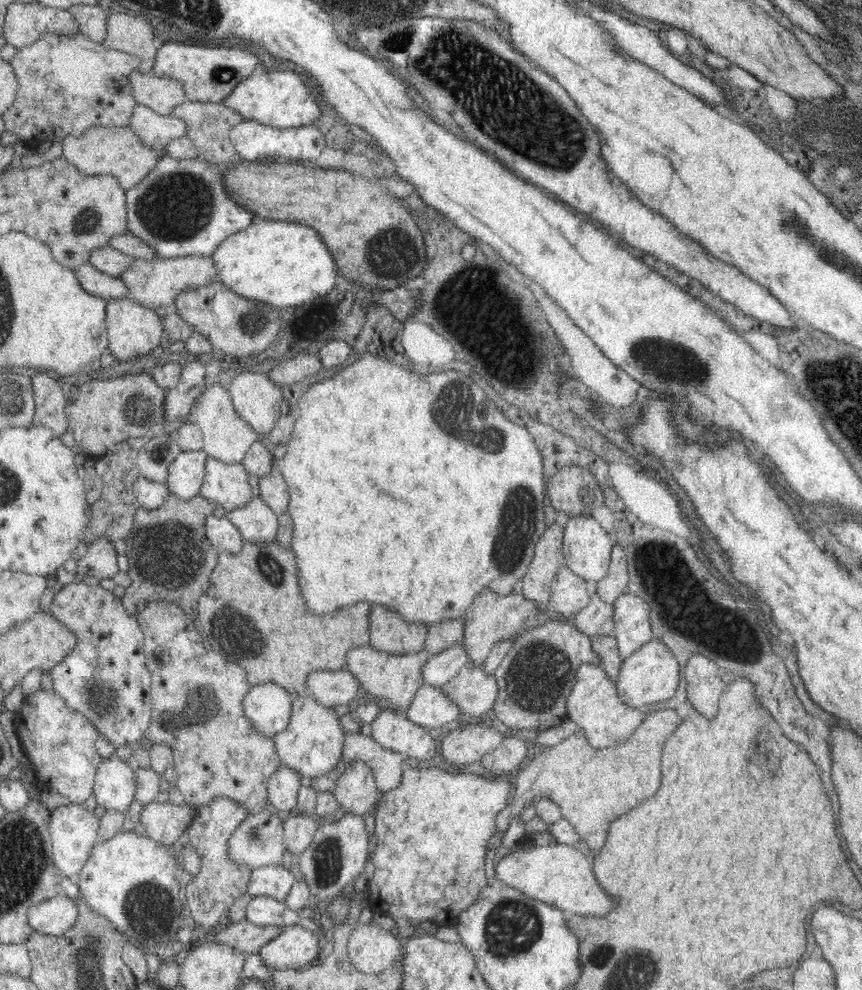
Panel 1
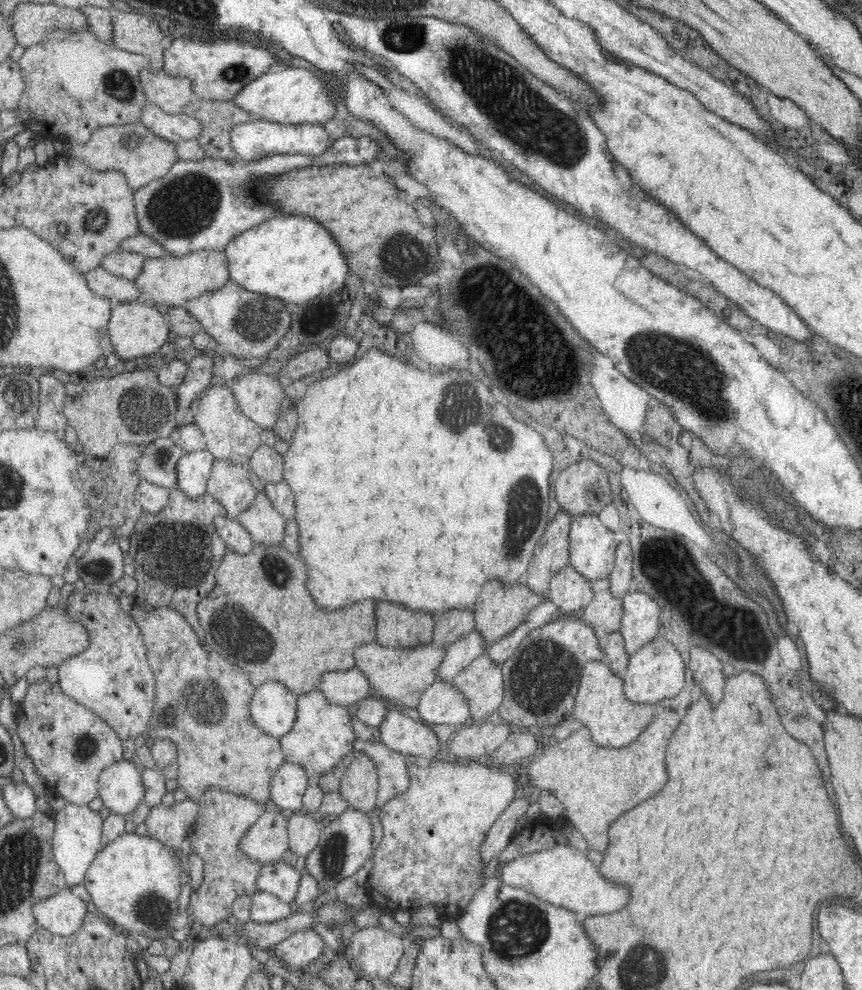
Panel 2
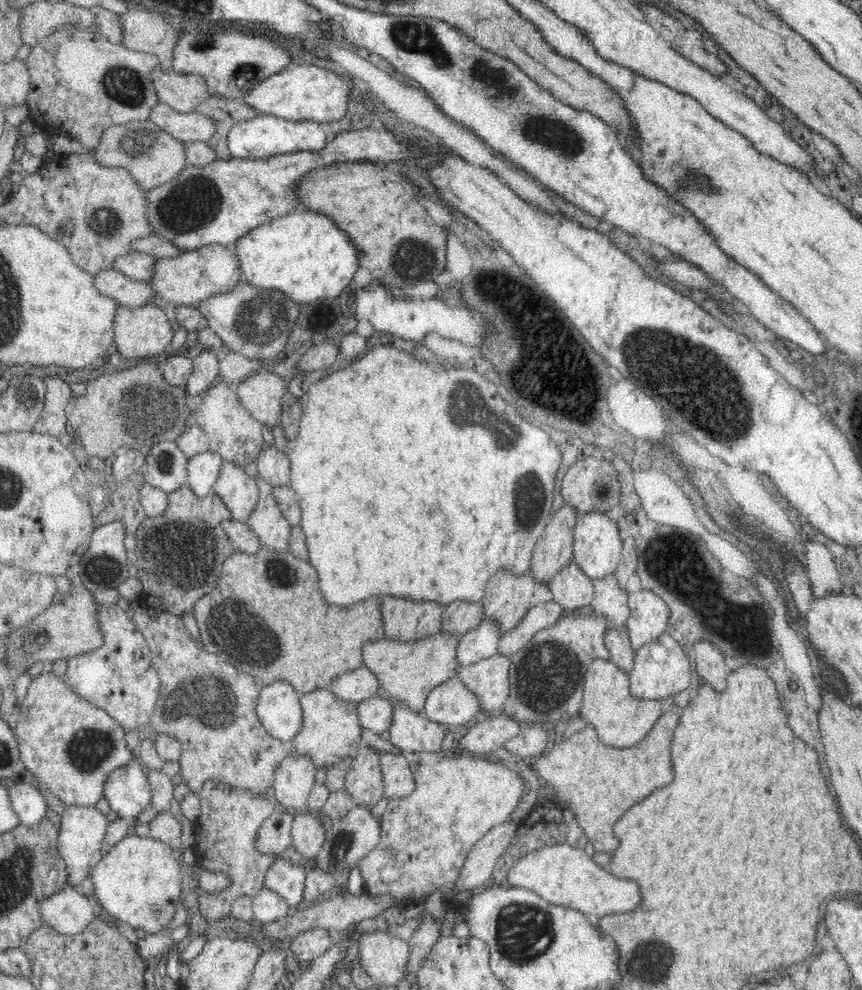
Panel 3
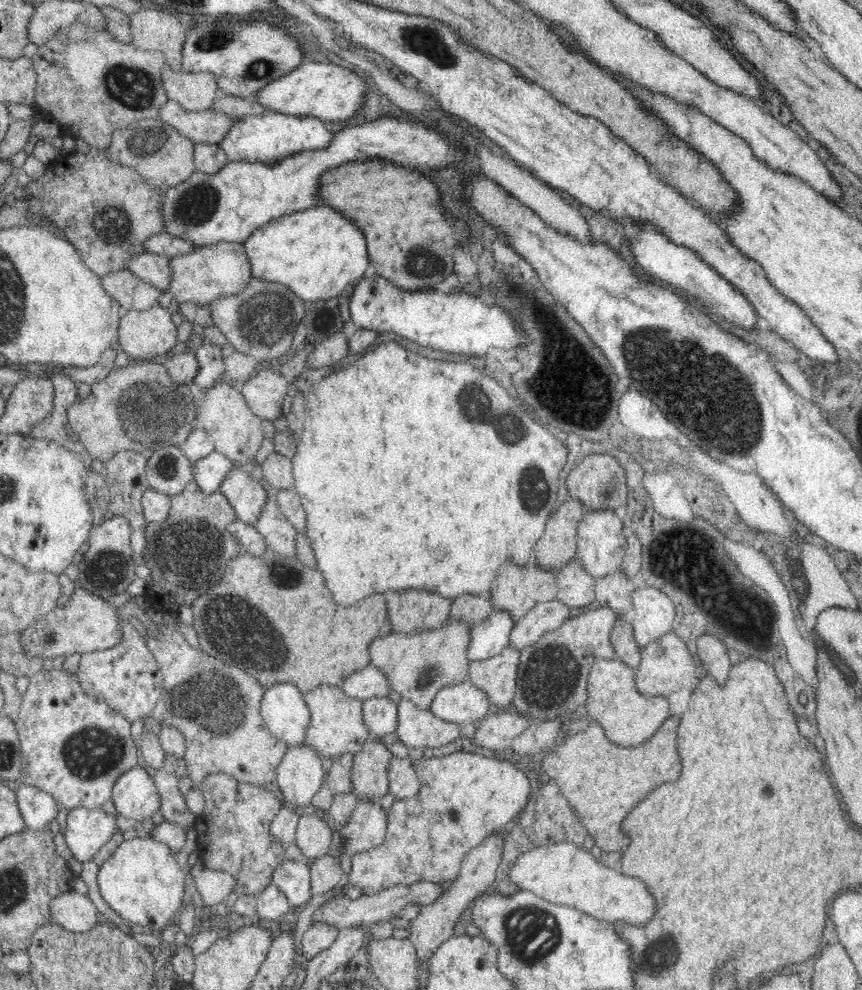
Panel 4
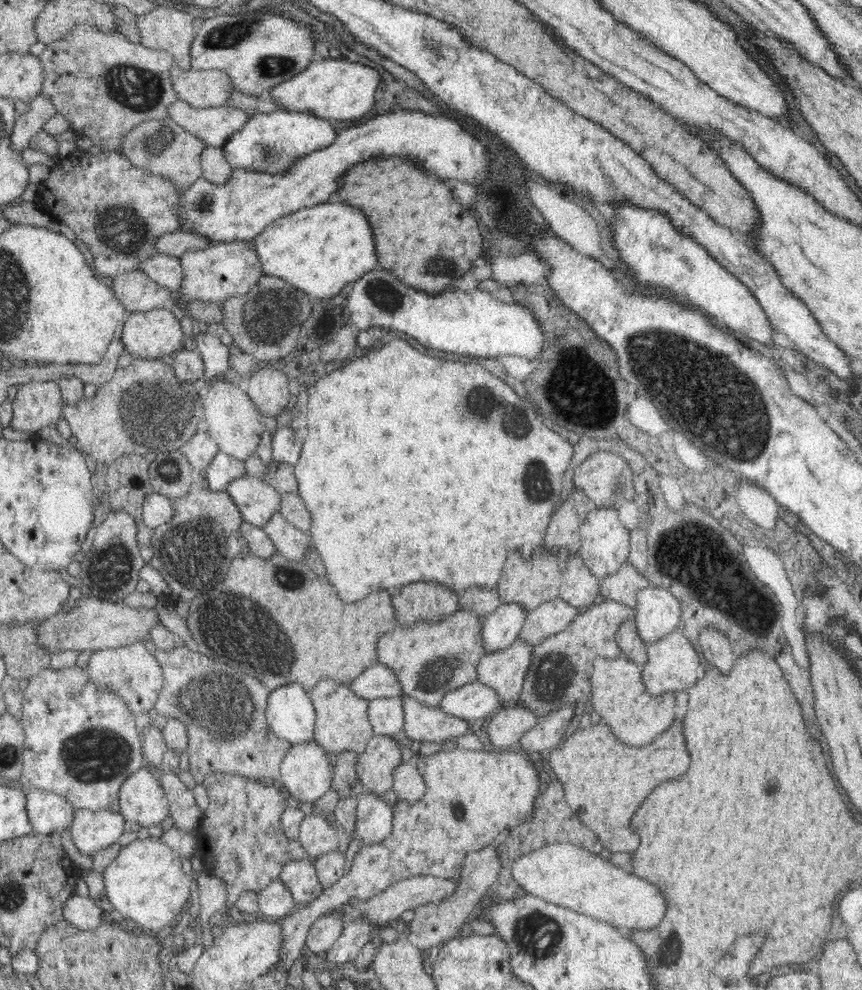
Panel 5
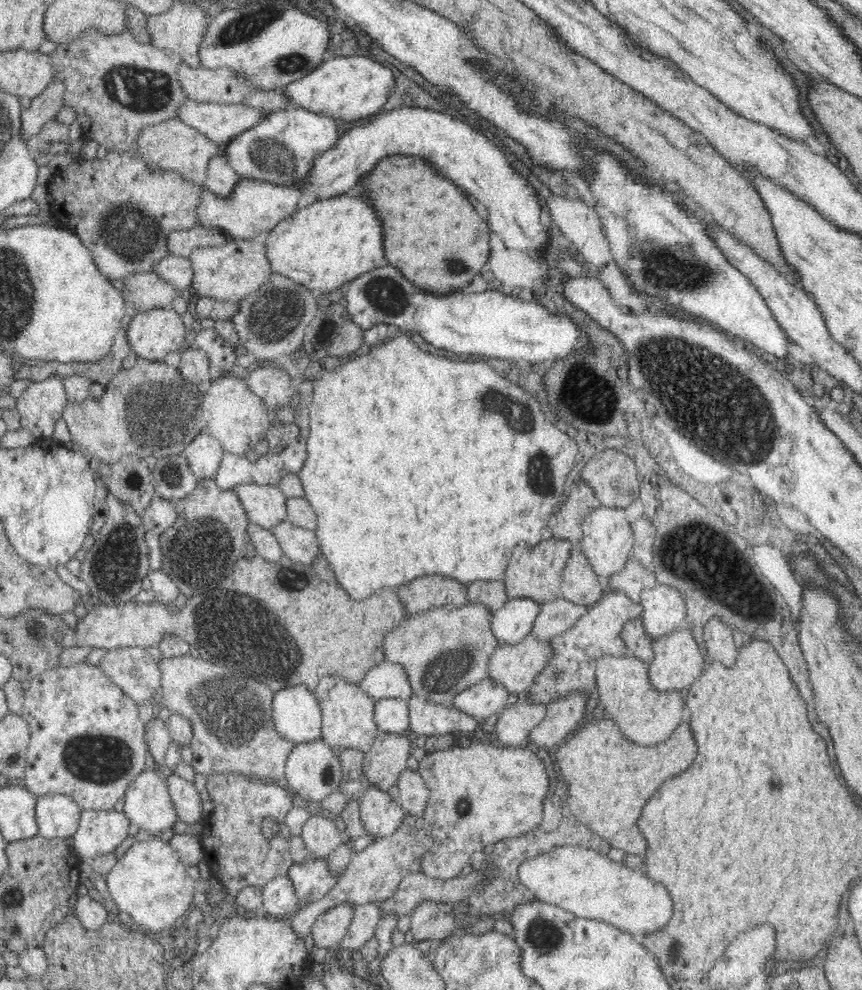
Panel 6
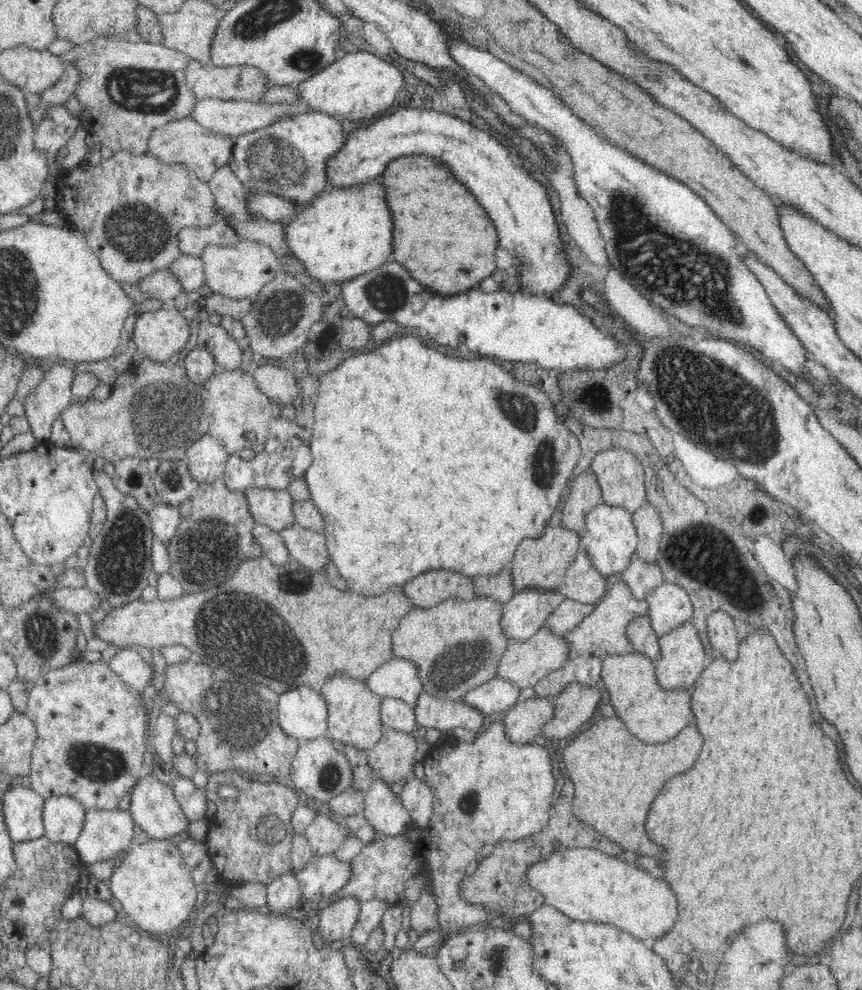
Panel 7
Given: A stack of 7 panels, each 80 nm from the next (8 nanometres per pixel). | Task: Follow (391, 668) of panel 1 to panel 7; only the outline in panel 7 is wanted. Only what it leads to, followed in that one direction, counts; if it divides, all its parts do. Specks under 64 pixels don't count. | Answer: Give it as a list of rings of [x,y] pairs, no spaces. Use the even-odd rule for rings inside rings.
[[[488,595],[474,597],[464,601],[450,597],[448,600],[428,608],[412,608],[399,622],[391,634],[393,640],[393,656],[412,661],[418,667],[418,674],[424,685],[424,692],[433,694],[436,698],[456,700],[464,698],[474,688],[487,684],[488,680],[497,677],[496,666],[502,654],[506,652],[509,638],[506,637],[500,618],[504,605]]]

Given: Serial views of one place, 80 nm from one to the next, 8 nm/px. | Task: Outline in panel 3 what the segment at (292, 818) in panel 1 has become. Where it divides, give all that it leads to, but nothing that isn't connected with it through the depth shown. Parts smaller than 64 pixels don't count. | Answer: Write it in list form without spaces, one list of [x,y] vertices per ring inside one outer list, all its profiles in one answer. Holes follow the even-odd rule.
[[[298,811],[291,831],[293,846],[298,852],[298,859],[308,863],[315,859],[323,848],[327,831],[314,813]]]

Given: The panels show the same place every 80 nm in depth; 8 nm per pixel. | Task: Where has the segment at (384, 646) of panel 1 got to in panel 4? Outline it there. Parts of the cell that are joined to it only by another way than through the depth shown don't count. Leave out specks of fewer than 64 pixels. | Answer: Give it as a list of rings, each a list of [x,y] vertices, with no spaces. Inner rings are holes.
[[[404,589],[388,598],[387,614],[392,631],[398,633],[415,633],[422,629],[437,629],[448,622],[448,614],[453,599],[448,599],[436,592],[422,589]]]

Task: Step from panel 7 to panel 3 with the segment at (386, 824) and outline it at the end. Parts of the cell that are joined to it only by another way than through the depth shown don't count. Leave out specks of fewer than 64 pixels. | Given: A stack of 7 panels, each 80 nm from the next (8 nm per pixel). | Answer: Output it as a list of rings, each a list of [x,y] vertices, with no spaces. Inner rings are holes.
[[[356,805],[342,819],[342,830],[350,834],[350,846],[346,850],[344,868],[355,869],[362,857],[378,846],[381,839],[381,822],[368,807]]]

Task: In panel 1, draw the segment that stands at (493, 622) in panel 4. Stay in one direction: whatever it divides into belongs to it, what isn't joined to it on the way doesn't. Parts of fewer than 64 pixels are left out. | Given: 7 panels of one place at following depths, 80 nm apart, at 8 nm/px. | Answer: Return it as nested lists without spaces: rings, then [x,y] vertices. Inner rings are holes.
[[[454,645],[441,653],[432,654],[422,666],[422,674],[425,685],[444,687],[468,662],[468,651],[464,645]]]

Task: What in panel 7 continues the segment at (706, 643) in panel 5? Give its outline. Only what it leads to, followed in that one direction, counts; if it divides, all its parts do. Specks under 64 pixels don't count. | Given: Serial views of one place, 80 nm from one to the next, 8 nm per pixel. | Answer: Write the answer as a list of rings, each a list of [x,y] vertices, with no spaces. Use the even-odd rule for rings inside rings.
[[[714,611],[707,620],[706,628],[708,640],[715,654],[728,661],[736,660],[740,641],[732,616],[726,611]]]

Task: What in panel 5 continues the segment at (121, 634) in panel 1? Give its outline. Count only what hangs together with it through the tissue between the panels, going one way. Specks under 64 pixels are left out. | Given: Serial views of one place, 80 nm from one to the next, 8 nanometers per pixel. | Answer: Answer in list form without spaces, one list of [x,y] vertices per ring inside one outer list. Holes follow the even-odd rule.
[[[140,640],[124,647],[94,651],[84,669],[99,688],[105,688],[124,699],[134,716],[153,711],[164,688],[163,669]]]

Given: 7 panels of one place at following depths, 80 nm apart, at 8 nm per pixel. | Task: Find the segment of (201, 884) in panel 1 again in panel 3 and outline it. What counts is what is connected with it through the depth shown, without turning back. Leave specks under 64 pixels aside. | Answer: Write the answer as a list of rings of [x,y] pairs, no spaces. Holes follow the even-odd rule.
[[[208,780],[200,792],[201,812],[194,822],[196,858],[210,872],[226,873],[230,877],[228,888],[220,892],[201,890],[198,910],[210,924],[224,925],[231,920],[232,903],[242,895],[253,898],[264,887],[266,871],[280,856],[260,853],[254,847],[260,826],[279,808],[262,794],[248,789],[225,786],[222,781]]]

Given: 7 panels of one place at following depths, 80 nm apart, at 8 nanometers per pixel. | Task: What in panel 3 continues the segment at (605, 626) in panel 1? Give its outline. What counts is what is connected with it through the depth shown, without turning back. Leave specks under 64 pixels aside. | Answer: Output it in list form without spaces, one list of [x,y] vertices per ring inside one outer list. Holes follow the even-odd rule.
[[[614,574],[593,581],[594,598],[591,602],[592,615],[604,615],[608,627],[625,625],[630,616],[628,592],[620,589]]]

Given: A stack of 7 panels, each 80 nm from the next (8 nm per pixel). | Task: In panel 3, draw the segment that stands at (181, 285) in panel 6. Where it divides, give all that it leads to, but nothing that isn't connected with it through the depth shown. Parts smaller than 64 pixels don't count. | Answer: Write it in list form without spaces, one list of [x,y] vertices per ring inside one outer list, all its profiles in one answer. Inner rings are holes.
[[[131,251],[129,254],[118,256],[113,263],[113,269],[116,272],[122,272],[130,279],[150,283],[154,277],[153,273],[158,260],[160,259],[157,256],[140,251]]]

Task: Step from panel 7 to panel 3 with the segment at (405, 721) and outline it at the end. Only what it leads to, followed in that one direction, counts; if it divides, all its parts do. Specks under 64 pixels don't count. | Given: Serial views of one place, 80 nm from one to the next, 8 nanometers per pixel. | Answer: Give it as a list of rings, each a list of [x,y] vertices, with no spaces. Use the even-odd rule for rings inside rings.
[[[385,695],[364,699],[357,704],[361,726],[377,734],[390,729],[394,701]]]

